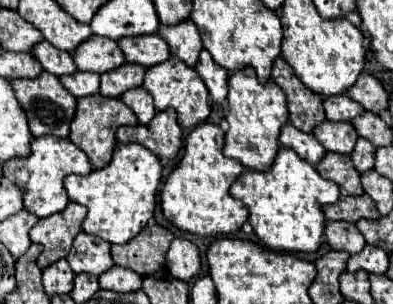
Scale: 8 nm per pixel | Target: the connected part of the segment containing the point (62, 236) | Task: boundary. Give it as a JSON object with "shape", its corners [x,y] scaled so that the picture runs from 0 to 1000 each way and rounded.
{"shape":[[[176,668],[165,694],[109,714],[84,740],[79,793],[109,806],[109,832],[94,852],[94,872],[104,872],[104,885],[176,839],[186,786],[206,760],[206,734],[216,714],[221,688],[211,674]]]}

